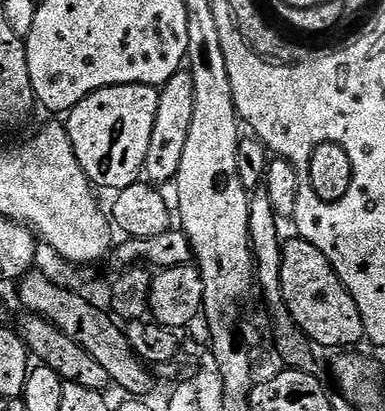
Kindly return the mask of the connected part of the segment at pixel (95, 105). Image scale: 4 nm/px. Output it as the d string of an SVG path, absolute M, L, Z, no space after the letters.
M150 85L103 87L102 90L87 95L77 107L67 112L68 140L89 183L97 188L109 187L109 192L115 193L138 182L144 170L146 149L150 149L150 133L154 133L154 117L158 117L159 96L159 90Z

